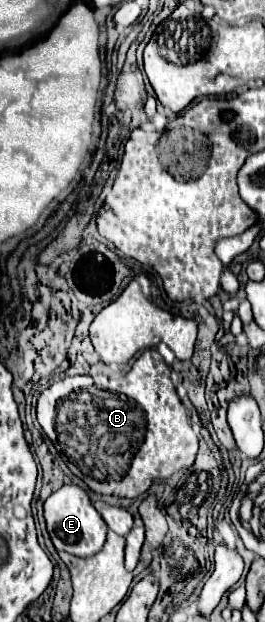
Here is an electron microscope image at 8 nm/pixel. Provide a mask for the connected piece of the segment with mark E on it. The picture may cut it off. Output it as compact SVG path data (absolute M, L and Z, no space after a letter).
M73 483L63 485L51 497L47 497L45 521L47 521L49 537L57 551L67 551L77 557L91 557L97 551L101 551L101 547L105 543L107 525L103 523L103 517L95 511L93 503L89 501L87 491L81 489L79 485L73 485Z

